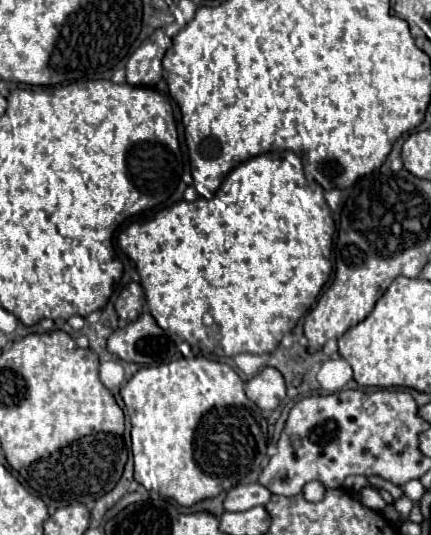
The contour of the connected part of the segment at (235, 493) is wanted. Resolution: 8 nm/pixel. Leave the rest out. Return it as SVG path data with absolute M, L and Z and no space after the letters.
M260 483L236 485L234 489L228 491L224 499L224 509L226 511L248 511L256 505L266 505L268 499L270 499L270 491L262 487Z

